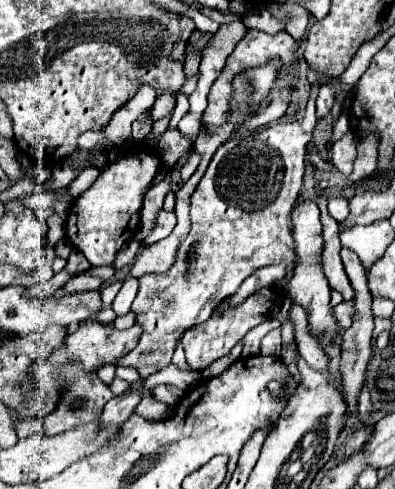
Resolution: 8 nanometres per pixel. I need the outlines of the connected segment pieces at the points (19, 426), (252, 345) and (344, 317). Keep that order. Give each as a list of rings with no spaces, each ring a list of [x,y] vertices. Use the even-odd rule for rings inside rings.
[[[30,419],[24,421],[13,421],[12,426],[17,434],[21,438],[26,438],[35,433],[43,433],[39,420]]]
[[[266,320],[262,322],[258,328],[252,328],[246,336],[244,336],[244,350],[242,350],[242,356],[254,356],[258,354],[260,350],[260,340],[274,328],[280,328],[280,324],[276,324],[276,320]]]
[[[350,300],[350,302],[342,302],[342,304],[338,304],[338,306],[334,308],[334,314],[336,314],[336,320],[338,320],[338,324],[340,324],[342,330],[350,328],[350,324],[352,324],[352,316],[354,316],[354,302]]]

